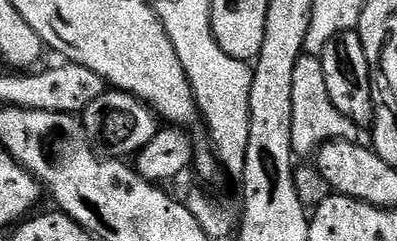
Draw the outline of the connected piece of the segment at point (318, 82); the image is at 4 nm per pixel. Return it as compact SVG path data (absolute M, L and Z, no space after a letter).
M303 53L298 59L292 74L292 144L299 155L313 155L326 142L341 140L344 142L363 141L359 127L348 116L336 108L332 96L328 94L321 57Z

